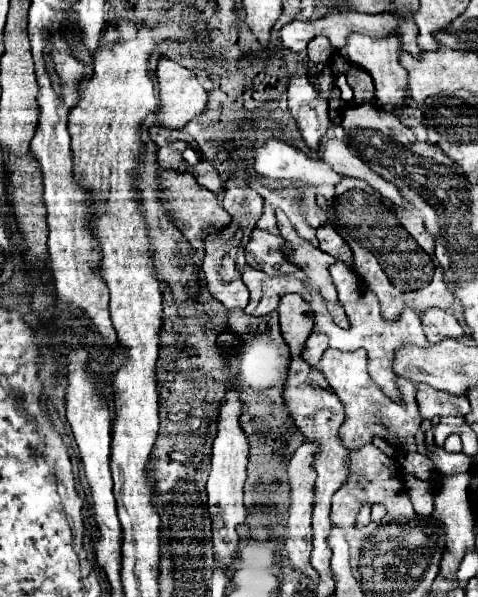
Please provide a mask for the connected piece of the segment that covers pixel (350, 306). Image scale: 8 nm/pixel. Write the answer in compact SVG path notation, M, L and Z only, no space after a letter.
M337 262L331 268L331 276L333 276L333 282L335 282L337 292L339 292L339 302L345 308L351 326L349 326L349 330L339 328L333 322L333 318L327 314L327 310L323 310L323 312L319 312L315 316L317 328L329 336L329 346L333 346L337 350L349 352L349 350L365 348L367 354L369 354L369 372L371 372L371 378L379 384L379 388L391 400L401 402L401 392L399 392L399 386L397 386L397 374L393 372L393 358L395 358L395 352L399 348L403 348L405 344L415 344L415 346L425 346L427 344L425 334L423 334L423 326L421 326L421 318L405 308L405 312L401 314L401 318L397 322L385 322L381 318L381 314L379 314L377 296L373 296L373 292L369 292L369 288L365 288L365 284L361 282L361 278L351 268L347 268L343 262Z

